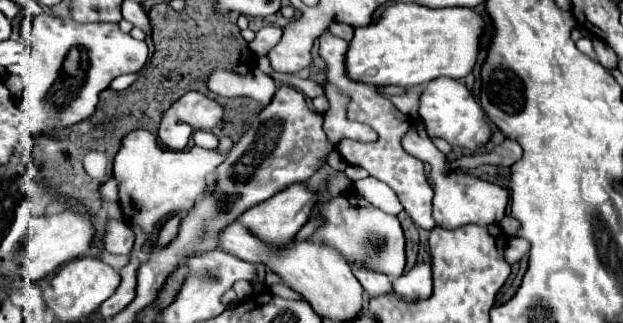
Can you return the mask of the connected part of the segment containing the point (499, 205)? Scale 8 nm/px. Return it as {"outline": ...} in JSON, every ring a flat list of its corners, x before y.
{"outline":[[415,123,409,129,409,135,405,133,403,137,403,147,409,155,425,161,431,165,431,179,435,183,435,215,433,219,437,221,437,225,445,227,445,229,457,229,463,225,493,225,493,223,501,223,501,219,505,217,505,209,507,209,507,201,509,201,509,191,493,185,489,181,471,177,471,175,459,175,459,173,447,173,449,165,445,161,445,155,433,145,431,137,425,133,421,123]]}

